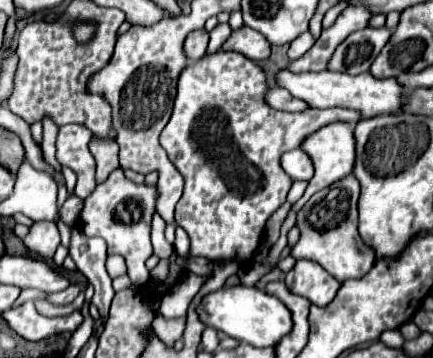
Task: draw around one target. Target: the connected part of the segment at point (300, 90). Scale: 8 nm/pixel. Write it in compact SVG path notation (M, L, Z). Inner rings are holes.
M282 68L276 72L276 84L286 88L294 98L304 100L310 108L332 108L332 106L352 108L352 110L360 110L364 118L372 118L376 114L400 112L402 96L404 96L404 88L394 78L378 80L370 72L364 72L358 76L350 76L350 74L342 74L342 72L330 72L330 70L296 74L296 72L290 72L288 68Z

